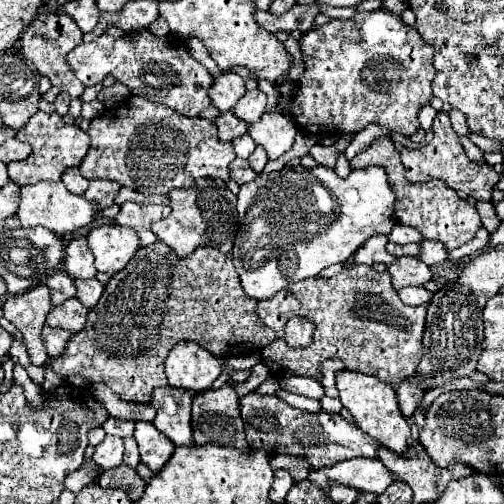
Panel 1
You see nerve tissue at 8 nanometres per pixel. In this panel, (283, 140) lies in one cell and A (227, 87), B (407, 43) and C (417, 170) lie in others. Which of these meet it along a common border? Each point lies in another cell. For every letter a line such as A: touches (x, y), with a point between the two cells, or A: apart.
A: apart
B: touches (295, 122)
C: apart

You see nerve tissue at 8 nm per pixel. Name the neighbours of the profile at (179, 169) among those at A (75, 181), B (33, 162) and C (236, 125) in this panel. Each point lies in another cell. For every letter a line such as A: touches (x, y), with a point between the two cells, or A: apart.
A: touches (82, 174)
B: touches (88, 148)
C: touches (217, 135)

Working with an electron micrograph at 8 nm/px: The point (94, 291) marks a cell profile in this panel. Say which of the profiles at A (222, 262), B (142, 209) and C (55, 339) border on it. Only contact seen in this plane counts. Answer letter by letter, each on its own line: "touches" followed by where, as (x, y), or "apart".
A: touches (98, 298)
B: apart
C: apart

